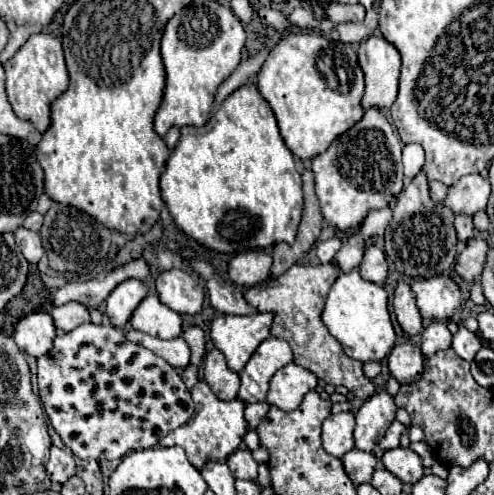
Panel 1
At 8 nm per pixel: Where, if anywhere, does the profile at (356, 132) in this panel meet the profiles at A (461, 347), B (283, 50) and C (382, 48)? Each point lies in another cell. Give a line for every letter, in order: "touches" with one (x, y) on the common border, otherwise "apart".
A: apart
B: touches (338, 136)
C: touches (376, 108)

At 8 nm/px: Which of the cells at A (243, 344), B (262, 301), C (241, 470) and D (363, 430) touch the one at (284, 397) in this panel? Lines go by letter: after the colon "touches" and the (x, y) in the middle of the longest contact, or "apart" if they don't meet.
A: apart
B: touches (306, 368)
C: apart
D: apart

